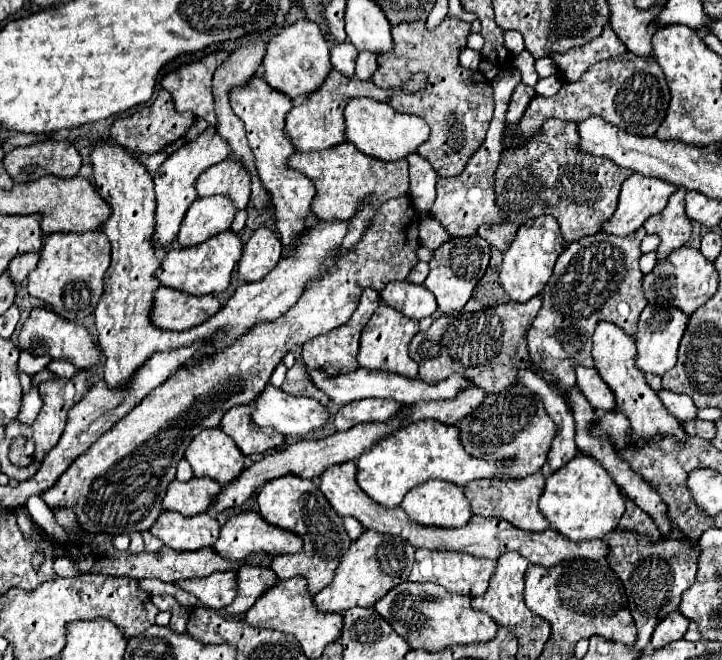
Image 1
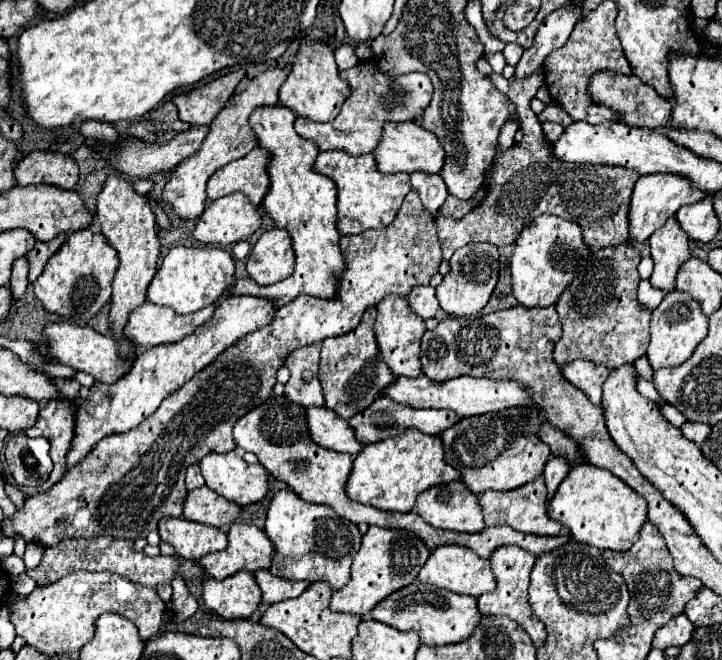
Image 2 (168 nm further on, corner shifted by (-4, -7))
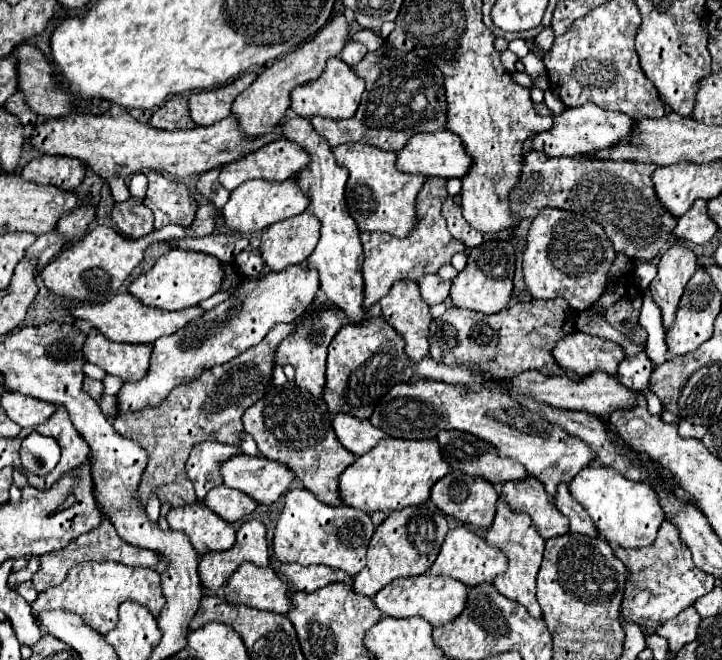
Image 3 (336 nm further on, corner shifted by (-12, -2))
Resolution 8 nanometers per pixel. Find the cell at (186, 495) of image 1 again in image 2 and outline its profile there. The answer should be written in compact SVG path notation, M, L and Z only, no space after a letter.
M208 486L196 488L188 492L186 502L184 502L184 512L182 518L190 522L200 522L208 526L226 526L232 524L238 518L240 506L234 502L228 502Z

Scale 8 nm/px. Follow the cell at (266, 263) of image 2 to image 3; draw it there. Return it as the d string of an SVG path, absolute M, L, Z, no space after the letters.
M304 211L296 217L272 223L262 233L260 253L266 259L266 267L282 271L290 265L304 263L314 251L320 235L320 221Z

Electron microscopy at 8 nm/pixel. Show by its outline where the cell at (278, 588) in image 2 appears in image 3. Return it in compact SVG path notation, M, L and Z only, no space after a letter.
M288 563L282 565L280 575L288 579L290 587L296 591L316 591L328 583L346 583L352 585L352 577L340 569L332 569L326 565L298 565L298 563Z

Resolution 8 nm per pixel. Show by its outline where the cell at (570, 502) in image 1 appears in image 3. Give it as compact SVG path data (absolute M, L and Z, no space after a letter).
M586 467L570 483L572 497L588 511L594 519L600 535L620 547L634 549L646 547L656 539L660 525L664 523L664 509L656 491L646 483L636 483L626 479L614 469L608 467Z

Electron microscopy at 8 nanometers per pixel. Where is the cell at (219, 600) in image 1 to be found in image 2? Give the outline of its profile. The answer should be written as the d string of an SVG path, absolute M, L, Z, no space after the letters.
M236 572L230 578L206 578L202 586L204 604L222 618L248 618L260 604L260 588L250 572Z

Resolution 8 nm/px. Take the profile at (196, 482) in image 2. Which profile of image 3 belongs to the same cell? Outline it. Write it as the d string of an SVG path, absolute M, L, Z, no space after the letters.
M204 441L198 443L186 461L186 473L194 485L198 501L204 501L212 487L222 485L220 465L236 455L242 455L242 449L236 445Z

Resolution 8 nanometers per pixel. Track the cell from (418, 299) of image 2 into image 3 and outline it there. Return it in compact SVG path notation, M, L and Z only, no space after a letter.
M424 275L420 281L420 293L422 293L422 299L428 303L428 305L436 305L436 303L442 303L446 301L448 293L450 293L450 281L444 281L440 279L440 275Z

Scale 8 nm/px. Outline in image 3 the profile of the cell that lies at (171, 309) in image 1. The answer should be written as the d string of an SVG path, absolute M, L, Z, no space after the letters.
M118 293L112 299L104 303L80 303L70 309L70 315L74 319L88 321L94 329L100 329L102 335L106 335L112 341L122 341L122 343L154 343L162 335L172 335L174 331L182 329L188 321L194 317L202 315L204 311L200 307L188 307L184 311L152 311L152 307L144 307L142 303L136 303L132 295L128 293Z

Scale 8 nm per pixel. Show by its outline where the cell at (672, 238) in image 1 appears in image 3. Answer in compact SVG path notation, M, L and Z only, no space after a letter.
M674 241L674 245L658 261L658 275L650 283L650 293L662 311L664 331L668 331L668 327L674 323L684 287L696 269L698 263L694 251L684 247L682 241Z

